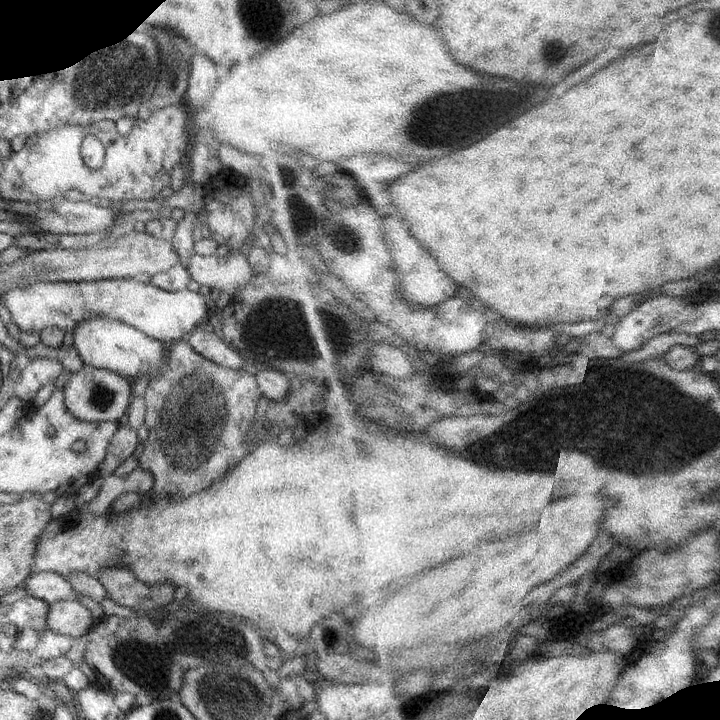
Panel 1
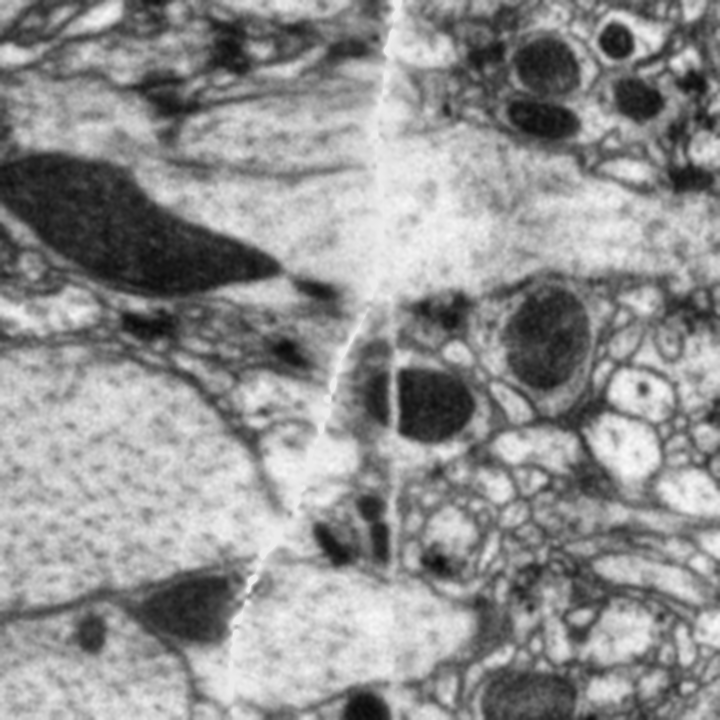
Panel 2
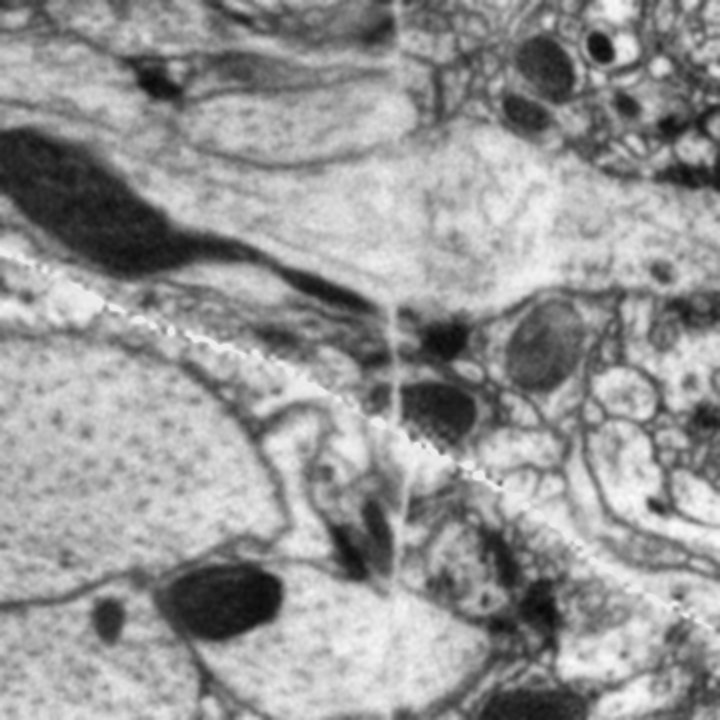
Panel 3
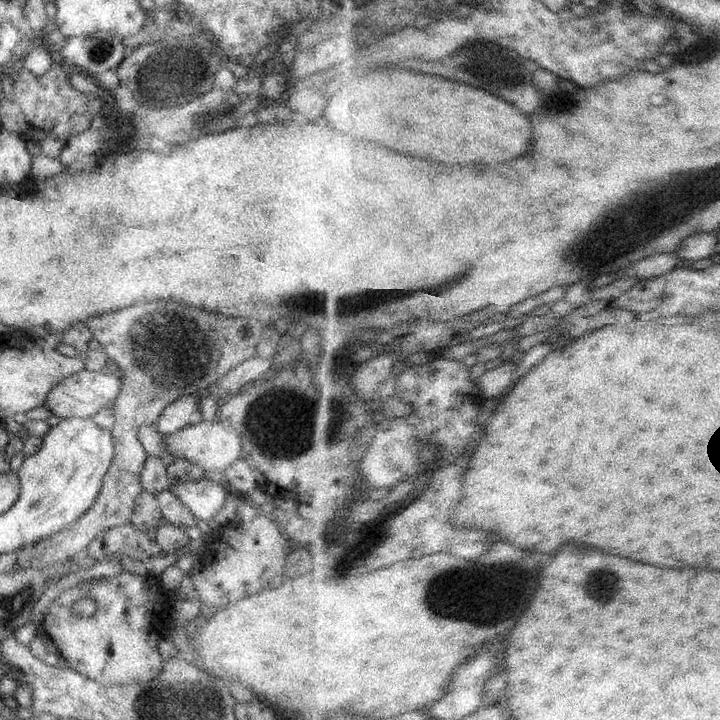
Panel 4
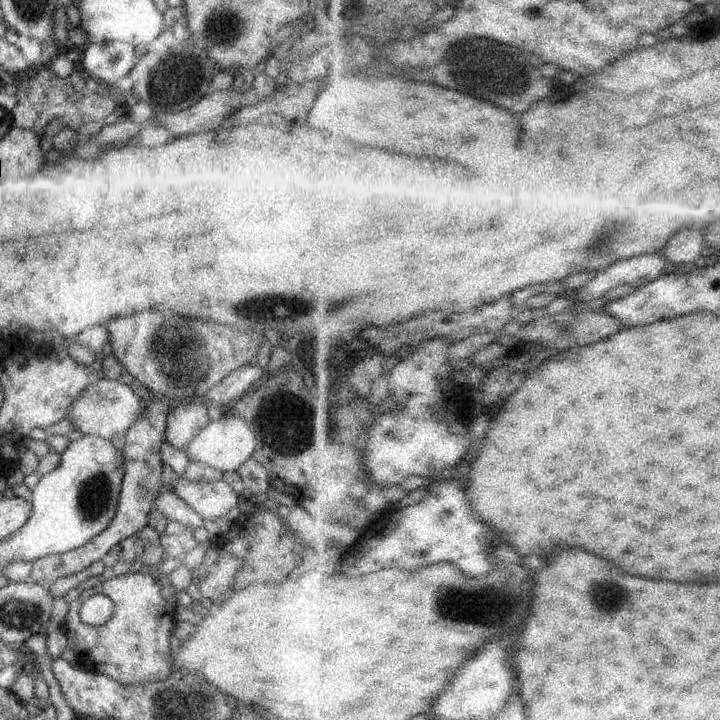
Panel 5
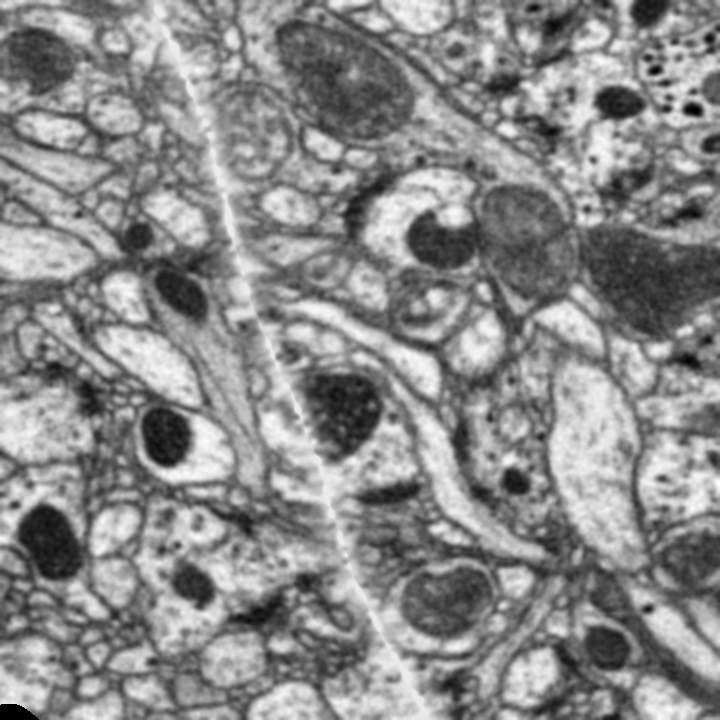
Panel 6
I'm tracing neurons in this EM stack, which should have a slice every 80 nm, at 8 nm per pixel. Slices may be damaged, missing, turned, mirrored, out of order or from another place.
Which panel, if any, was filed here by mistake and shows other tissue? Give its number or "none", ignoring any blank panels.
6

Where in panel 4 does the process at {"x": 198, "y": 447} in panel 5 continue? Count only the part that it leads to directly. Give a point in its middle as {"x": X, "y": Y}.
{"x": 209, "y": 445}

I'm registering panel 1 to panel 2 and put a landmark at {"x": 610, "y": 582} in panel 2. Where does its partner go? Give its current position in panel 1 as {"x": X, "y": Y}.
{"x": 79, "y": 205}

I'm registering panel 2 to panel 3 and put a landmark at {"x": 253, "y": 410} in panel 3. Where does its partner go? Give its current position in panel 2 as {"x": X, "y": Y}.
{"x": 248, "y": 431}

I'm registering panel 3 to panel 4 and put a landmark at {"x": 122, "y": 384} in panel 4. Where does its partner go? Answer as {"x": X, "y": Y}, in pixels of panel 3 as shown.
{"x": 580, "y": 384}

